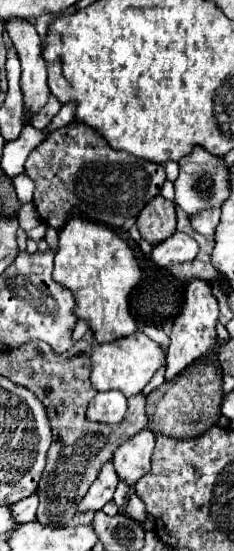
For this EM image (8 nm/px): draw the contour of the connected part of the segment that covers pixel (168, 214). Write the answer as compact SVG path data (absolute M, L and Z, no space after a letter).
M156 196L152 202L148 202L140 216L136 218L140 236L148 240L150 244L158 244L160 240L166 240L176 232L176 206L172 200L166 200L164 196Z

